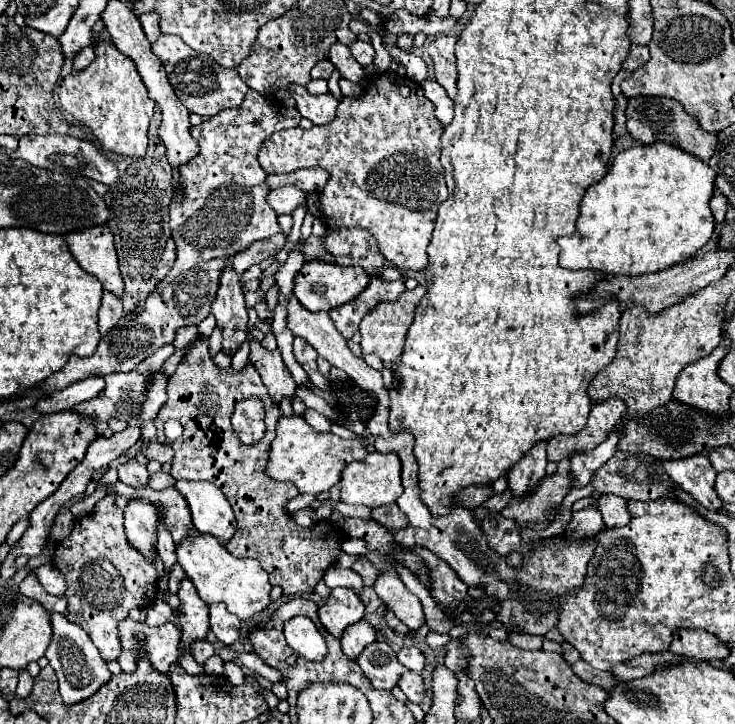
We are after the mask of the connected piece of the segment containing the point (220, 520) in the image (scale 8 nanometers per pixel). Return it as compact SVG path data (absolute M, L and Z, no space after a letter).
M177 481L175 489L185 497L187 505L191 509L191 515L193 515L193 527L199 533L209 533L221 541L227 541L235 533L233 509L229 507L227 497L223 495L223 491L217 485L213 485L209 481Z

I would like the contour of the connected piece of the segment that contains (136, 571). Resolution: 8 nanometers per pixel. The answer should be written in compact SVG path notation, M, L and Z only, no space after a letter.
M109 491L95 509L77 519L71 535L55 545L53 565L67 581L67 619L83 627L97 645L105 661L119 657L117 623L123 621L133 607L149 607L155 601L157 571L127 541L123 529L123 509L115 505L117 493Z

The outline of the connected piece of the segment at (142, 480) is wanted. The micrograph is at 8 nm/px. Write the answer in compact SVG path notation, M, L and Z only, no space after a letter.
M129 461L127 465L119 467L119 481L127 483L129 487L143 489L143 487L149 487L149 473L137 461Z

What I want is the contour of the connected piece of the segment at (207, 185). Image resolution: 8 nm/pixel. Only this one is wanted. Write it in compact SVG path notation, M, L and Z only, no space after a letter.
M249 91L241 107L221 111L201 125L191 127L191 137L199 143L199 153L179 167L179 189L169 207L177 259L167 277L157 283L155 291L165 289L179 273L199 263L233 257L245 251L253 241L281 233L277 215L265 201L265 193L269 193L265 185L267 173L259 165L257 153L275 131L297 127L299 121L301 113L297 109L277 103L271 105L263 95Z

